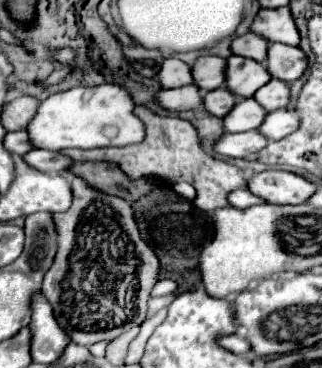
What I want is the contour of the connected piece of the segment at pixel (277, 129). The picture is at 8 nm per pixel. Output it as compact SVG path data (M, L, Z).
M278 109L278 111L272 111L264 117L262 125L256 129L260 135L264 135L268 141L278 141L278 139L284 139L286 135L290 135L292 131L296 131L296 125L298 125L298 117L294 111L288 111L288 109Z

